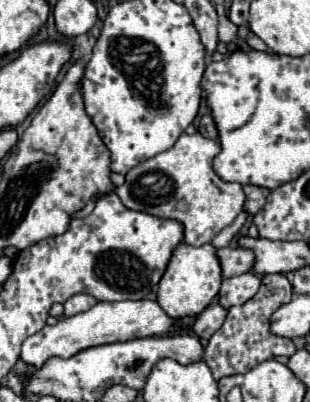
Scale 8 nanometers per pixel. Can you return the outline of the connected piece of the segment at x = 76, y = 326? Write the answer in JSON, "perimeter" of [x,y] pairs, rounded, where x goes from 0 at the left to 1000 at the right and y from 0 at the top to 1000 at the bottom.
{"perimeter":[[[403,746],[403,751],[313,751],[294,771],[242,781],[229,791],[203,786],[177,811],[145,811],[119,831],[94,836],[68,866],[68,896],[87,910],[132,915],[158,891],[229,891],[281,866],[410,851],[435,841],[506,836],[565,821],[565,796],[545,791],[519,761],[494,746]]]}

